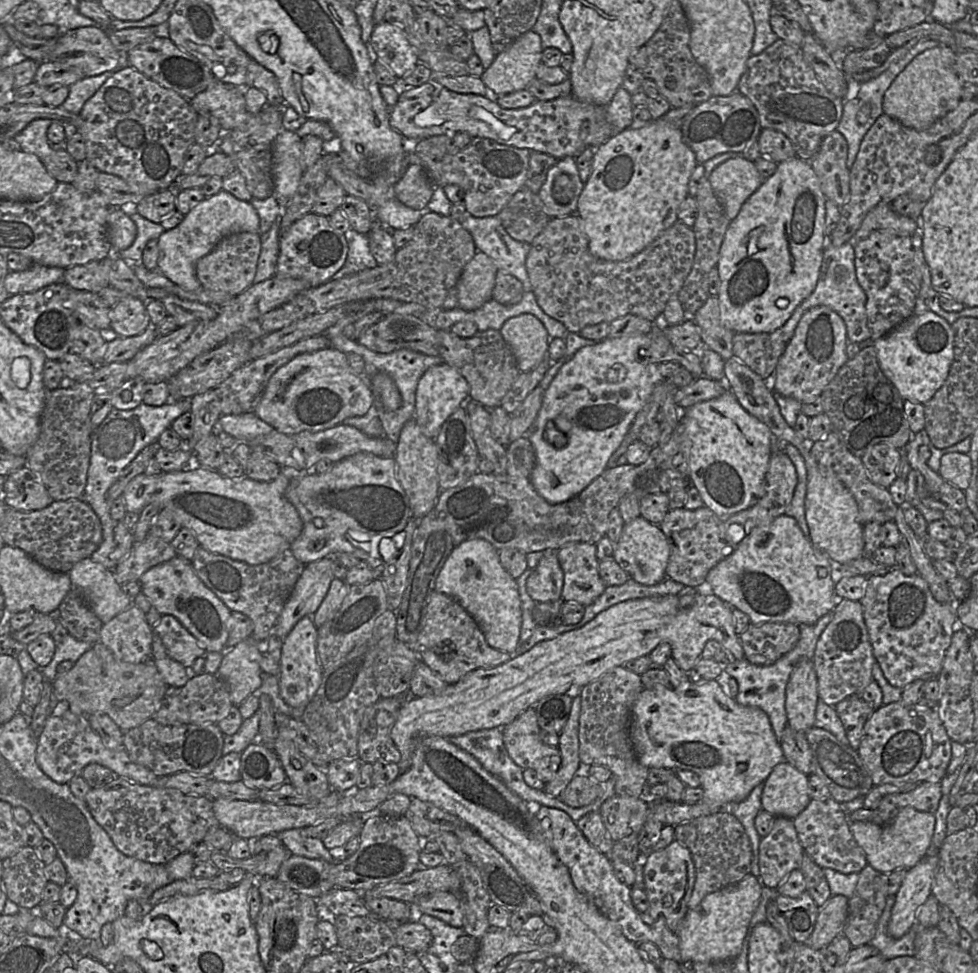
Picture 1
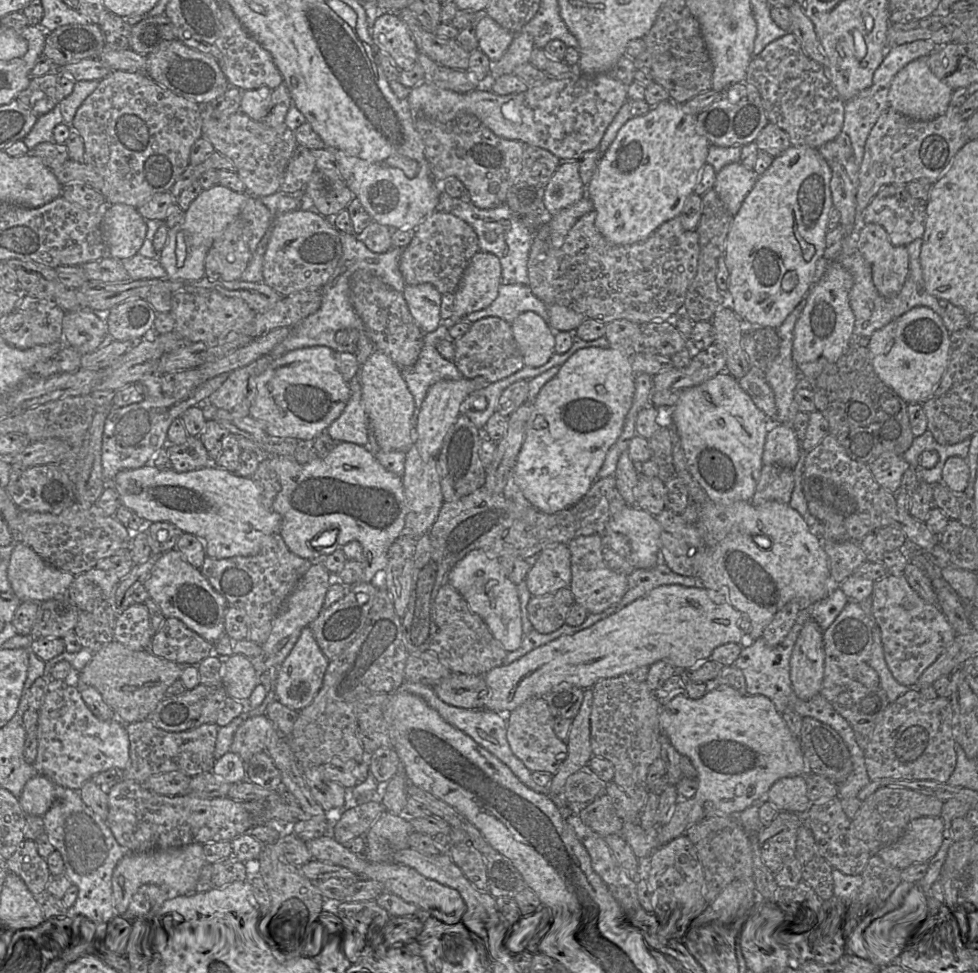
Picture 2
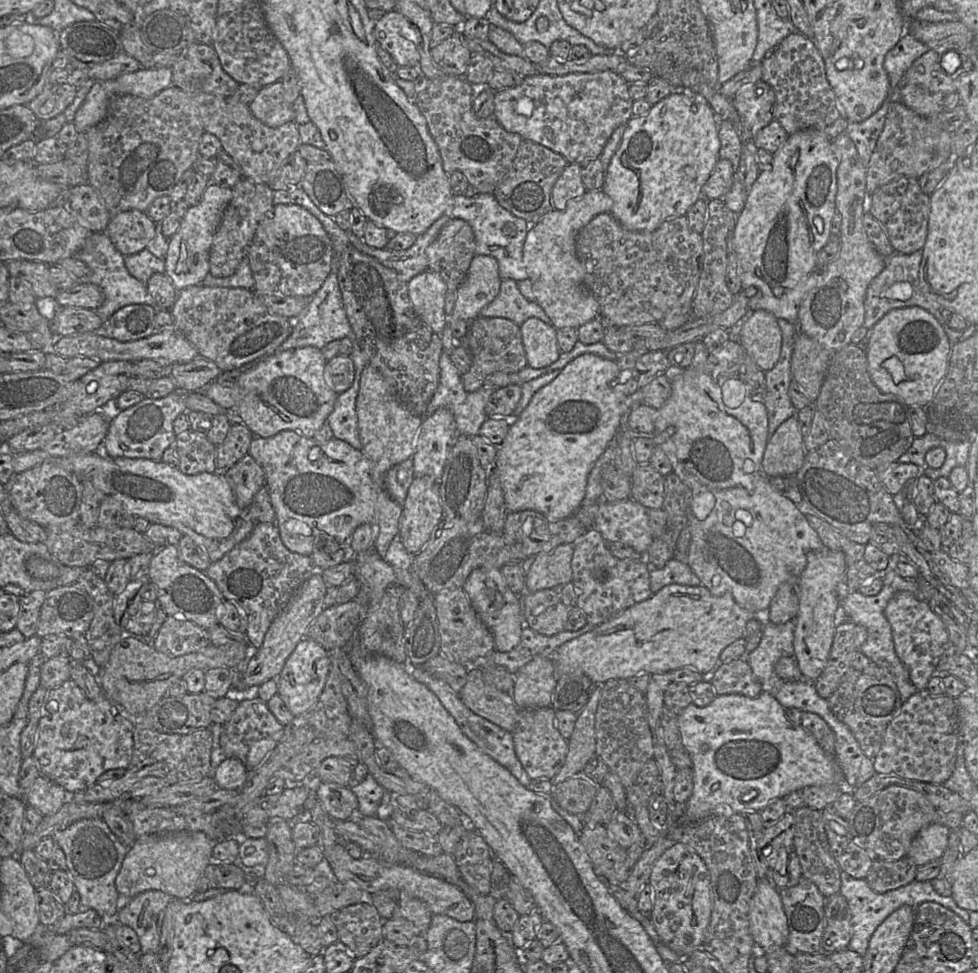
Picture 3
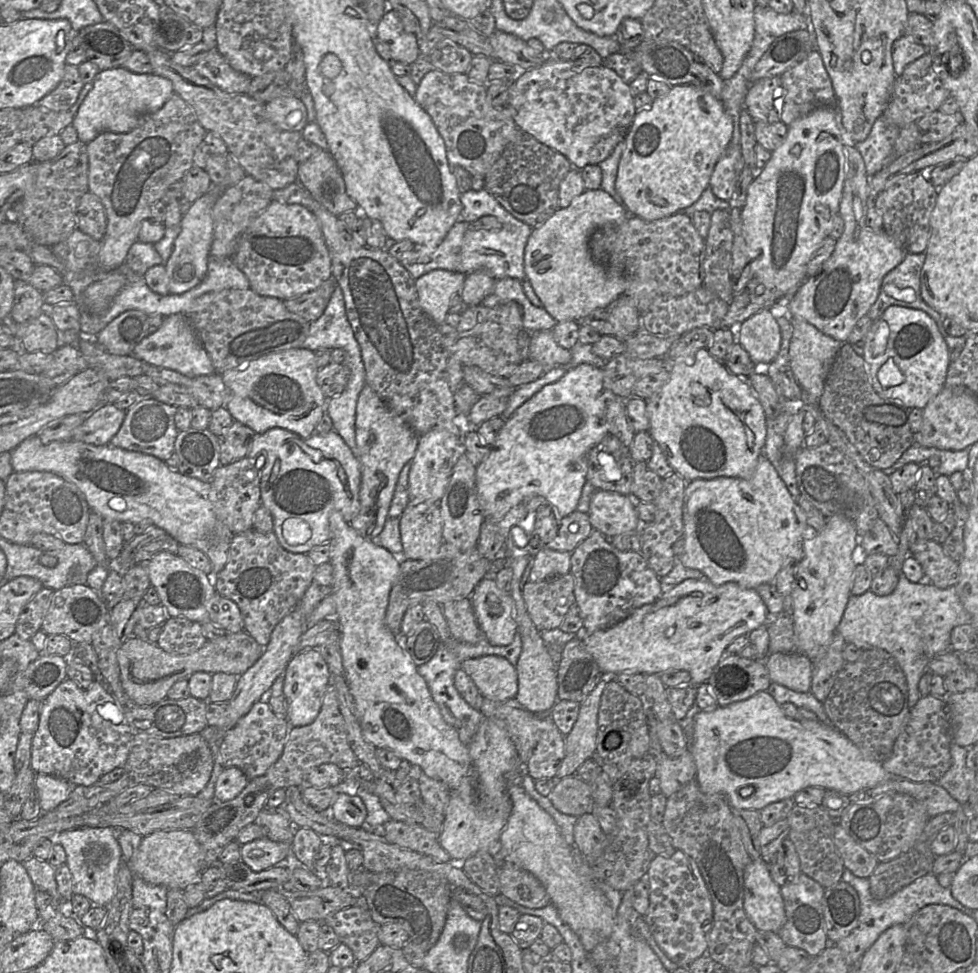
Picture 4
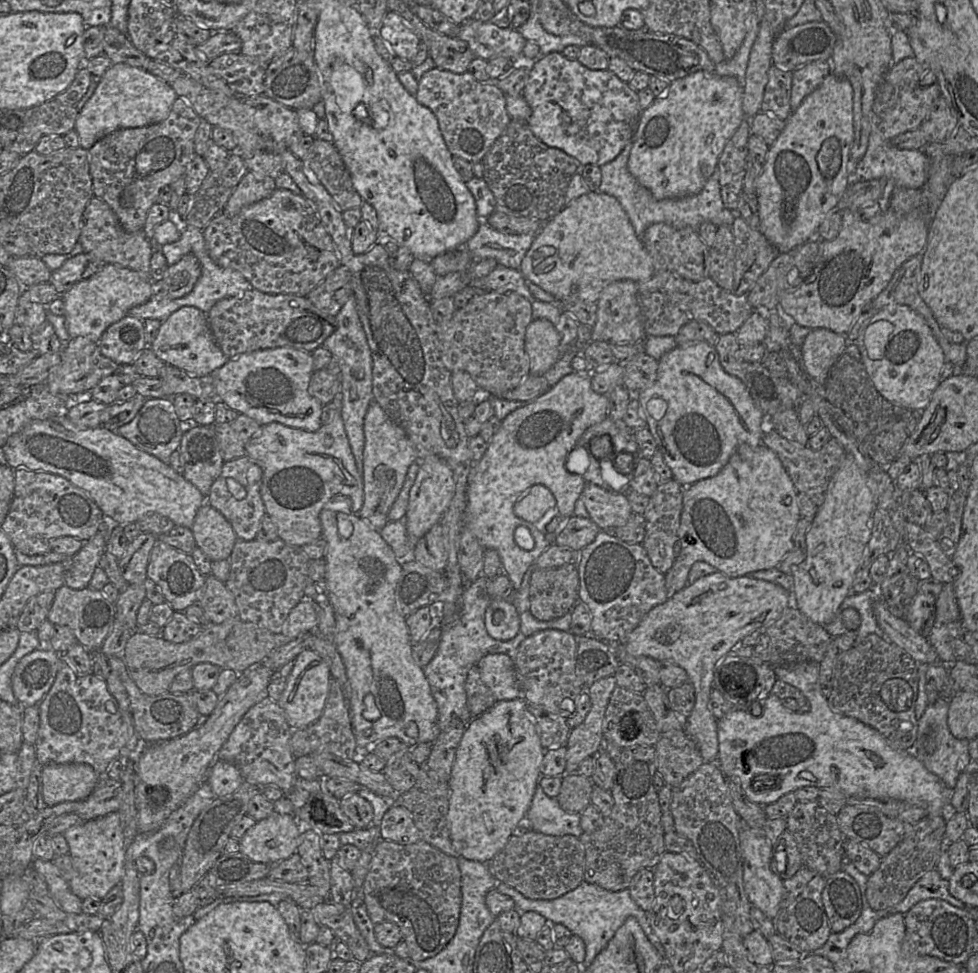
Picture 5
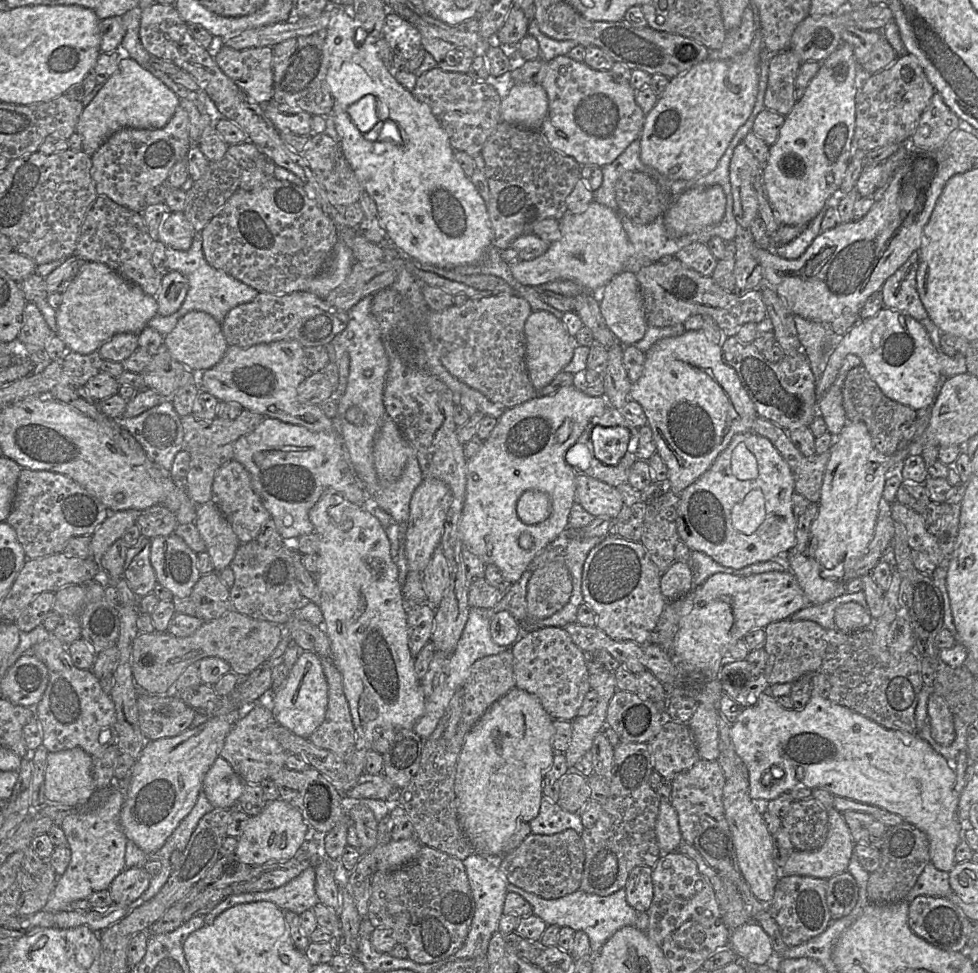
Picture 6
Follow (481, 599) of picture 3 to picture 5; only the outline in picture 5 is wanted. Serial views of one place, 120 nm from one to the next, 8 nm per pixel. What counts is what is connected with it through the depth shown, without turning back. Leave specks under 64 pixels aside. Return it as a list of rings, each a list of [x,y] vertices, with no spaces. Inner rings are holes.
[[[491,599],[485,612],[488,635],[499,641],[509,641],[520,633],[520,614],[508,599]]]

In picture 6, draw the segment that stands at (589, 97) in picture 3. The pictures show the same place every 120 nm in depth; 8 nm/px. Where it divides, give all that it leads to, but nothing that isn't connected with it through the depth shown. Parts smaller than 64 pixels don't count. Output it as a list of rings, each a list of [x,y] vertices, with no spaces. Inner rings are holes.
[[[567,55],[557,56],[546,63],[546,74],[541,86],[549,101],[541,133],[552,148],[574,158],[580,165],[604,167],[611,164],[633,141],[640,139],[646,115],[636,102],[636,90],[630,83],[615,81],[610,71],[592,69],[584,62],[577,62]]]

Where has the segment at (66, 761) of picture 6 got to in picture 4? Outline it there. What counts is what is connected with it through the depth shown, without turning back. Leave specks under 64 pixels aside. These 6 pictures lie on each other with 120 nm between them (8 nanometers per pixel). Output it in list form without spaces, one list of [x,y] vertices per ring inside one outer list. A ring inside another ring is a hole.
[[[39,773],[36,774],[34,787],[38,793],[41,809],[45,813],[66,801],[75,786],[65,779]]]

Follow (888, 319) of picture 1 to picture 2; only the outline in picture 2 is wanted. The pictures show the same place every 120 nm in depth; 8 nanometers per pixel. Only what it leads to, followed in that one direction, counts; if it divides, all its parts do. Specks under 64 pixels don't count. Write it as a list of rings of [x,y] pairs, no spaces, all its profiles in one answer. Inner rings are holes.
[[[871,223],[861,227],[857,249],[871,267],[872,281],[879,294],[895,297],[909,273],[907,247],[892,245],[885,229]]]

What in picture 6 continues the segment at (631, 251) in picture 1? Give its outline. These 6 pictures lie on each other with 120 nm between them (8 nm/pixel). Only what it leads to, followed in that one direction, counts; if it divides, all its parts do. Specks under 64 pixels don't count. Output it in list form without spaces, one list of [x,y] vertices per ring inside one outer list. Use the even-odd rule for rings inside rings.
[[[757,30],[744,53],[725,60],[706,59],[672,78],[645,117],[639,139],[643,164],[671,180],[691,180],[713,171],[755,106],[762,48],[763,35]]]

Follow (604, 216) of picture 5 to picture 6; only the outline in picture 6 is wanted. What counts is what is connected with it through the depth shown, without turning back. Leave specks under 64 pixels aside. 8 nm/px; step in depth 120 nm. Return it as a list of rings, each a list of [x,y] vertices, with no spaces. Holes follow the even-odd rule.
[[[594,200],[585,212],[573,214],[566,211],[559,221],[561,237],[551,243],[543,255],[529,261],[518,259],[510,264],[512,275],[519,283],[538,288],[557,280],[571,280],[585,291],[595,293],[626,271],[626,262],[633,254],[633,246],[620,218],[612,209]]]

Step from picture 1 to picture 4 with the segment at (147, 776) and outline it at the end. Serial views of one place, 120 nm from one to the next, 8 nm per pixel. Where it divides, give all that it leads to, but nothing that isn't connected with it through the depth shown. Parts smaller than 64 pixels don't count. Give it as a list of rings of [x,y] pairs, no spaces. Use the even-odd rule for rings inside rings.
[[[66,678],[50,693],[41,704],[39,725],[34,733],[31,750],[31,769],[36,773],[44,773],[62,778],[74,786],[90,786],[117,767],[123,767],[130,750],[133,738],[130,726],[125,717],[119,724],[104,719],[98,713],[98,706],[114,702],[115,698],[98,680],[94,680],[87,689],[82,689],[73,680]]]

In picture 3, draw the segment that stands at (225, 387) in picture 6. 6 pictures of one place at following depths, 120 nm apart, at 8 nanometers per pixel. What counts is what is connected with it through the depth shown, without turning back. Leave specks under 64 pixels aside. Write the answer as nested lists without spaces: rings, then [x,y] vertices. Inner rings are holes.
[[[305,346],[258,359],[255,367],[236,379],[240,387],[236,419],[245,424],[254,436],[272,437],[280,431],[293,430],[313,438],[327,421],[338,397],[324,378],[327,361],[322,351]]]

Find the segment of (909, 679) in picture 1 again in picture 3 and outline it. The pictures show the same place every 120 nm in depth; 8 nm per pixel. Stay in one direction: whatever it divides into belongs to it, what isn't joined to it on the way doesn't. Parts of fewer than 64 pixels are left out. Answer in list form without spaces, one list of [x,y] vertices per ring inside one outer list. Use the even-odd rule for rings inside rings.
[[[909,591],[897,592],[888,602],[884,615],[891,625],[895,652],[908,669],[911,682],[918,691],[926,690],[941,655],[950,645],[943,621],[926,602]]]

